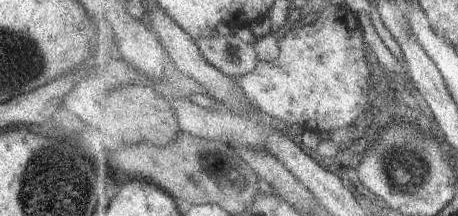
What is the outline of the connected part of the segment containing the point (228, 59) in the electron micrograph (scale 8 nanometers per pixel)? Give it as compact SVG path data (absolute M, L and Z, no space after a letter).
M213 36L197 40L200 50L203 55L215 66L220 69L225 75L233 76L235 74L251 73L260 62L260 57L256 52L255 44L245 43L243 39L237 36Z

